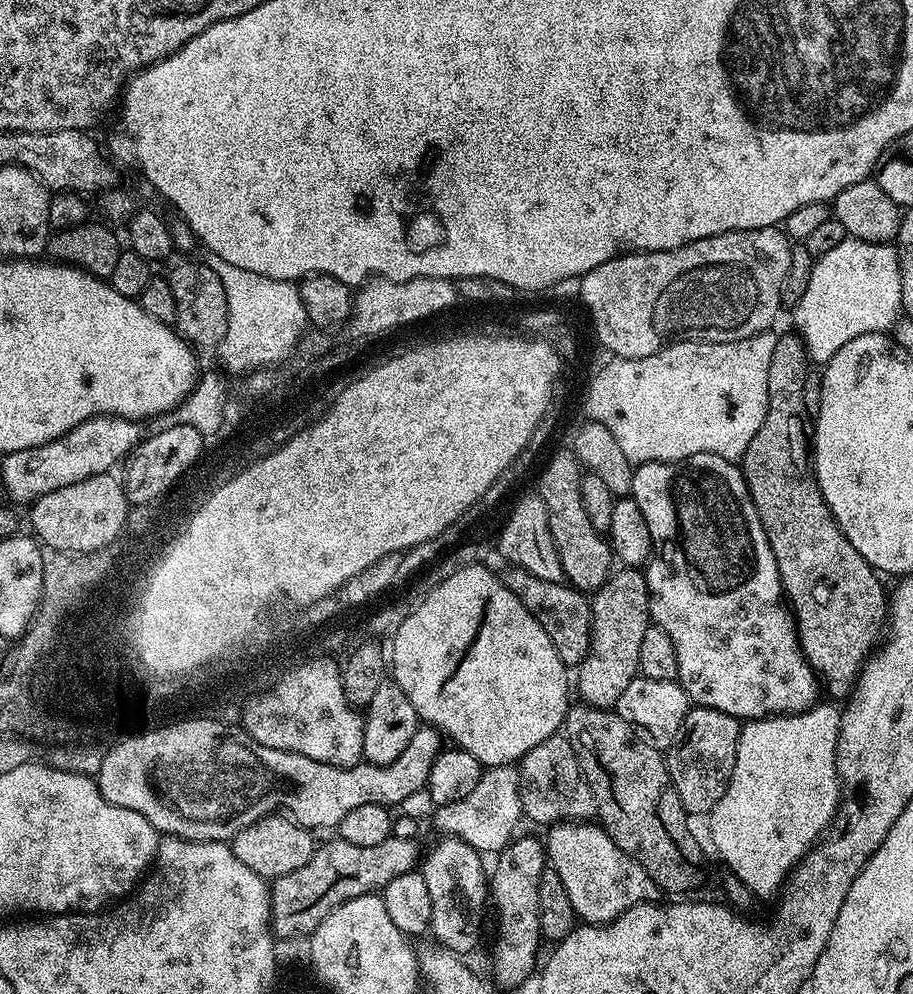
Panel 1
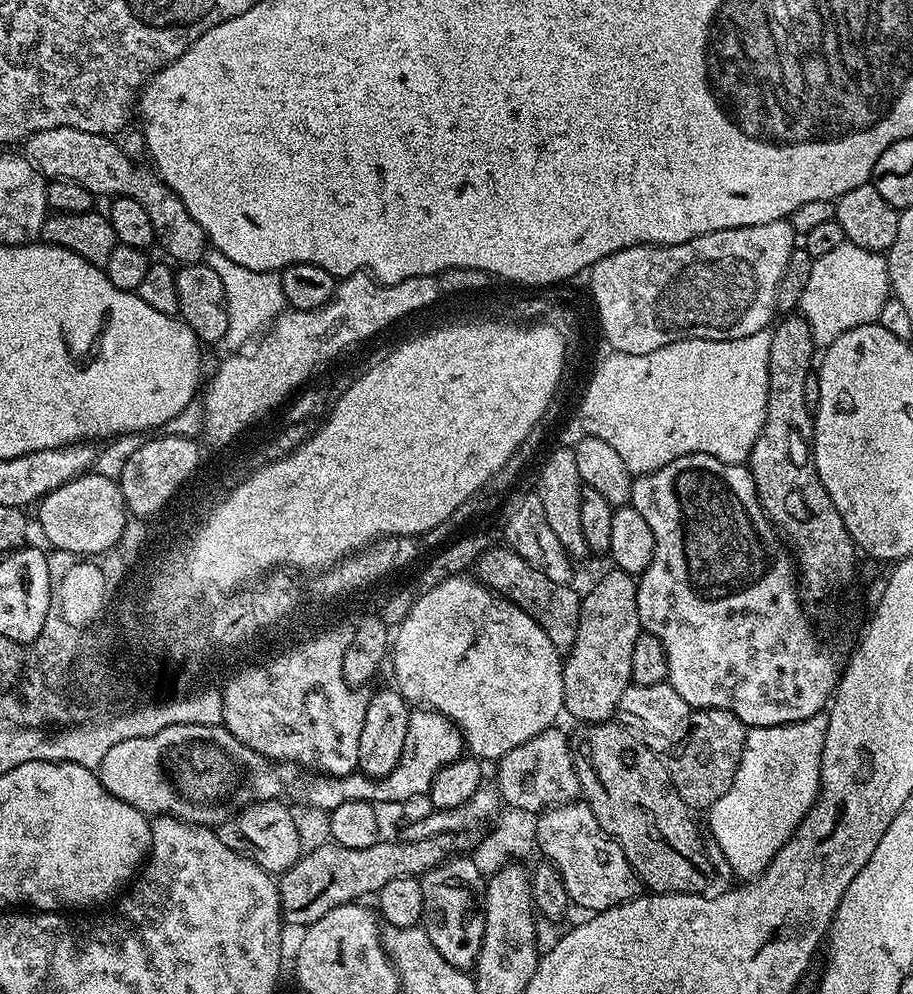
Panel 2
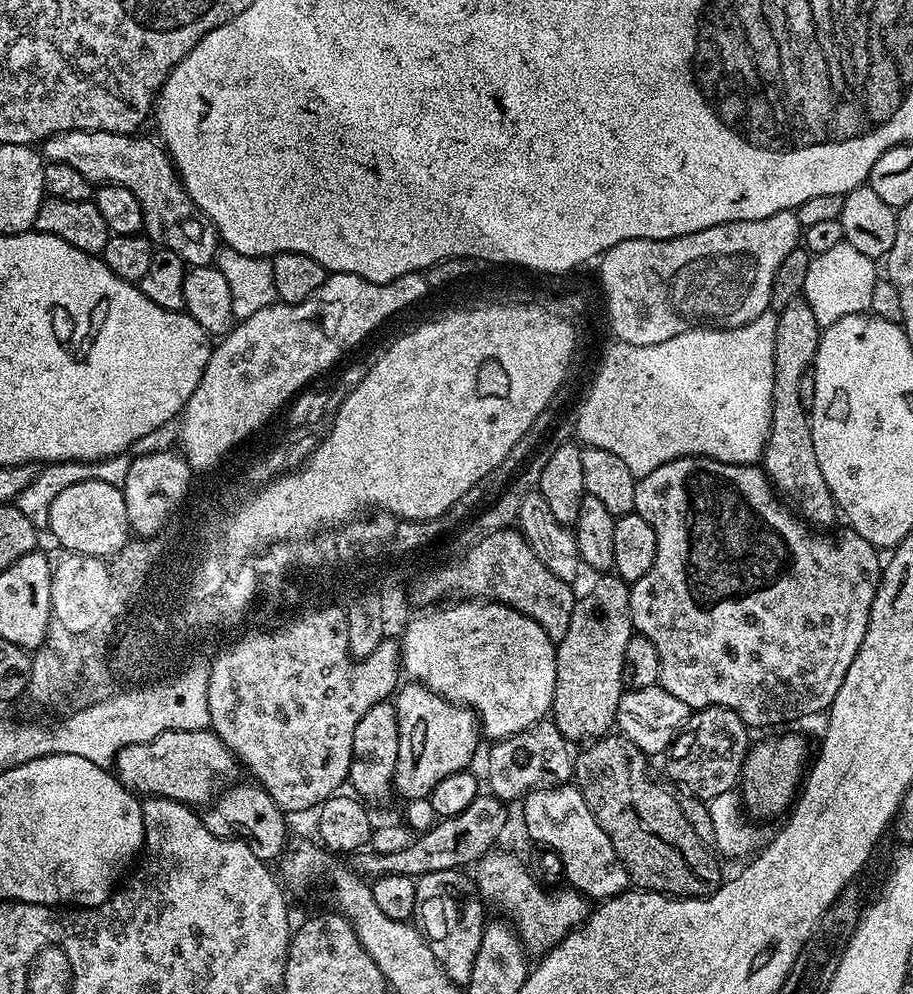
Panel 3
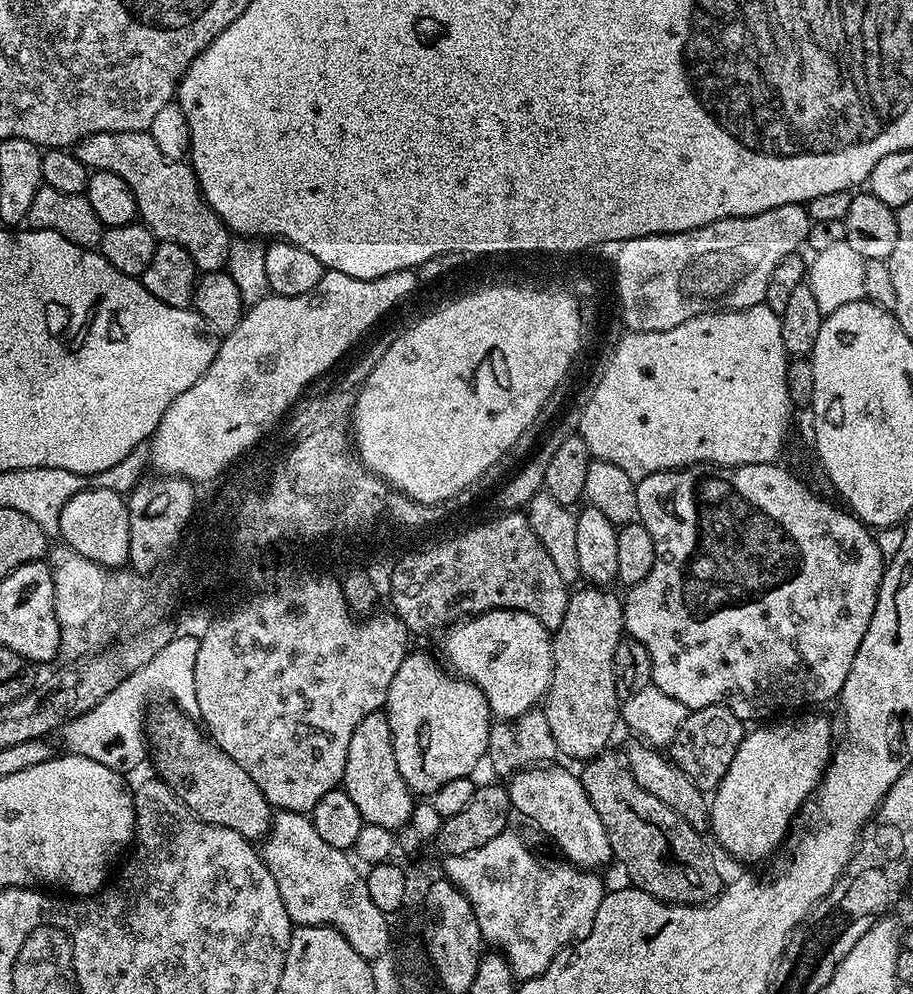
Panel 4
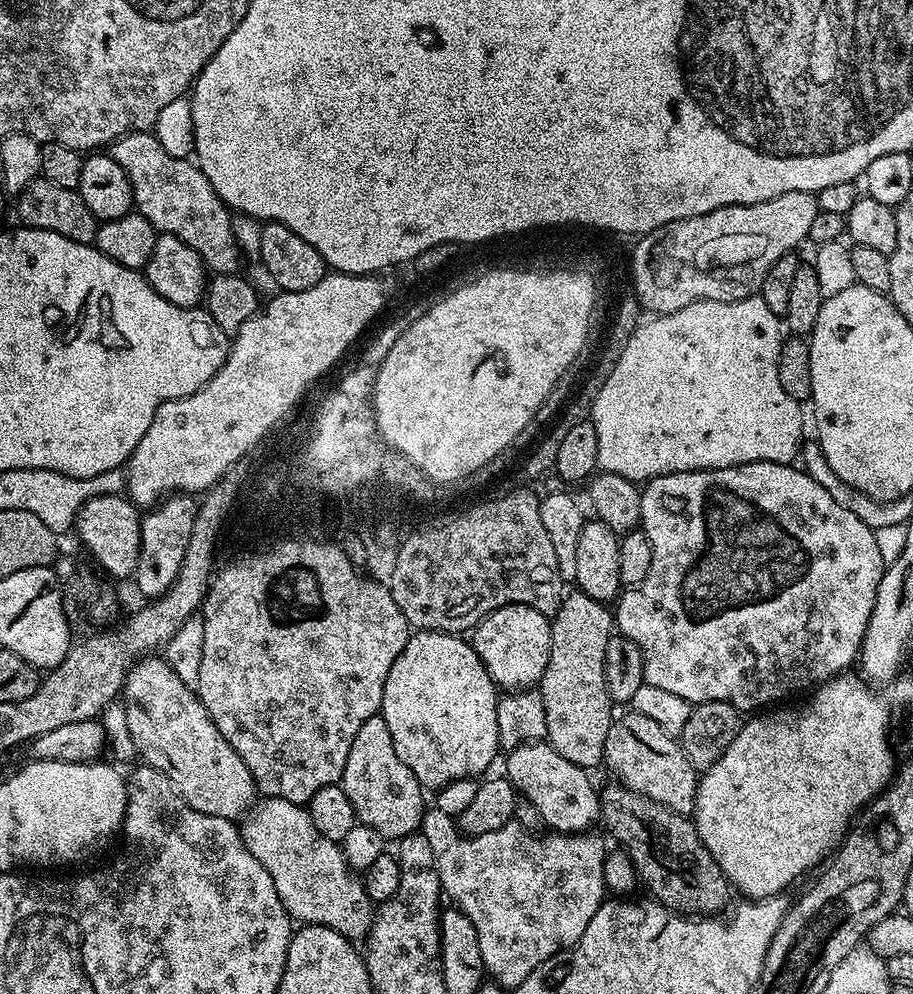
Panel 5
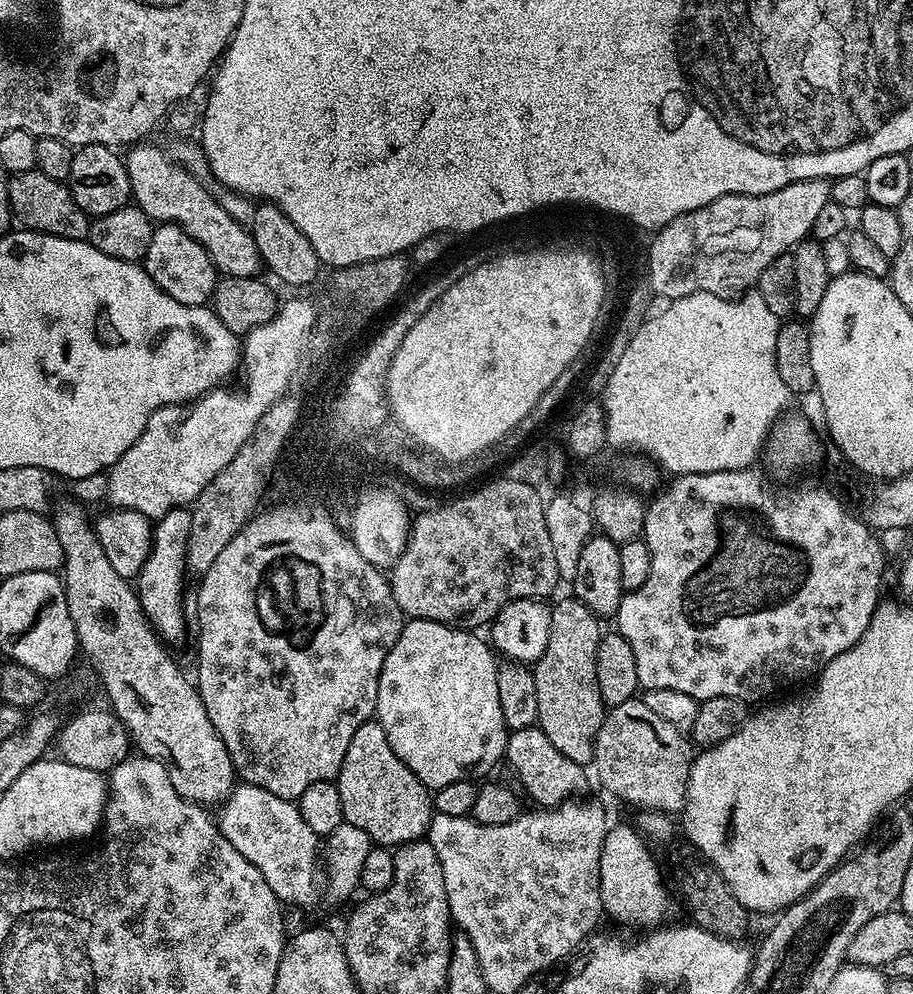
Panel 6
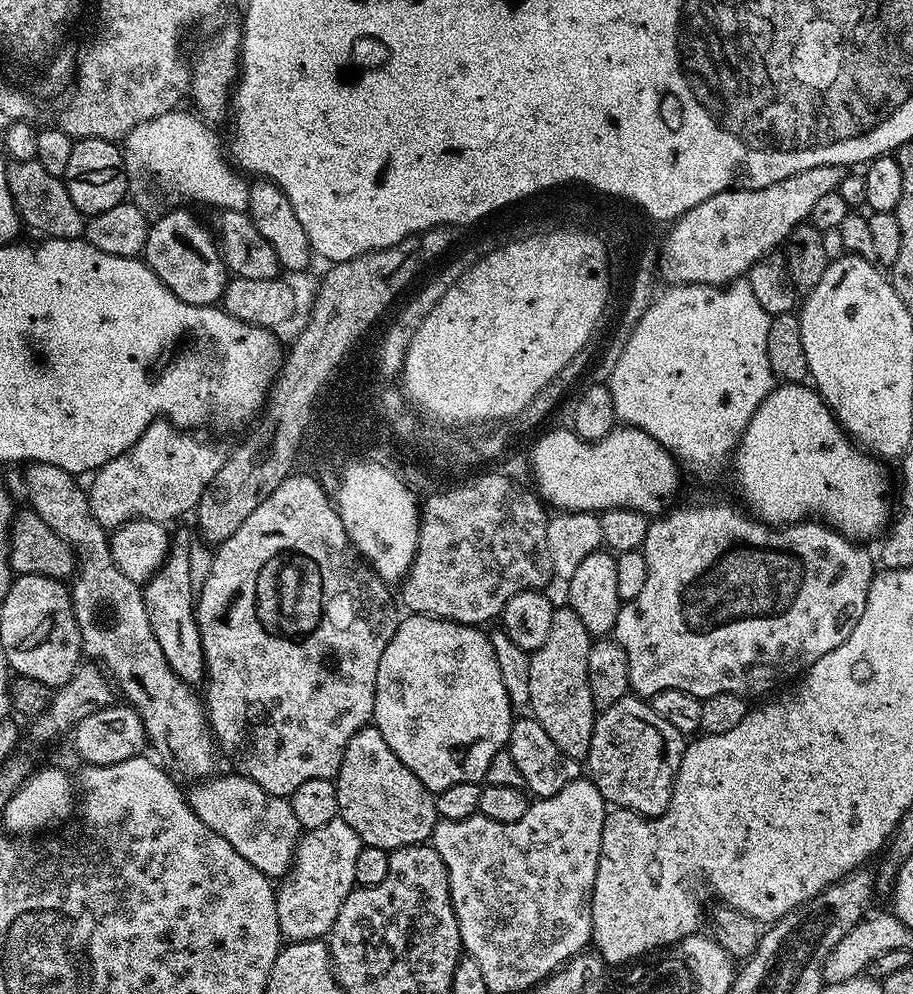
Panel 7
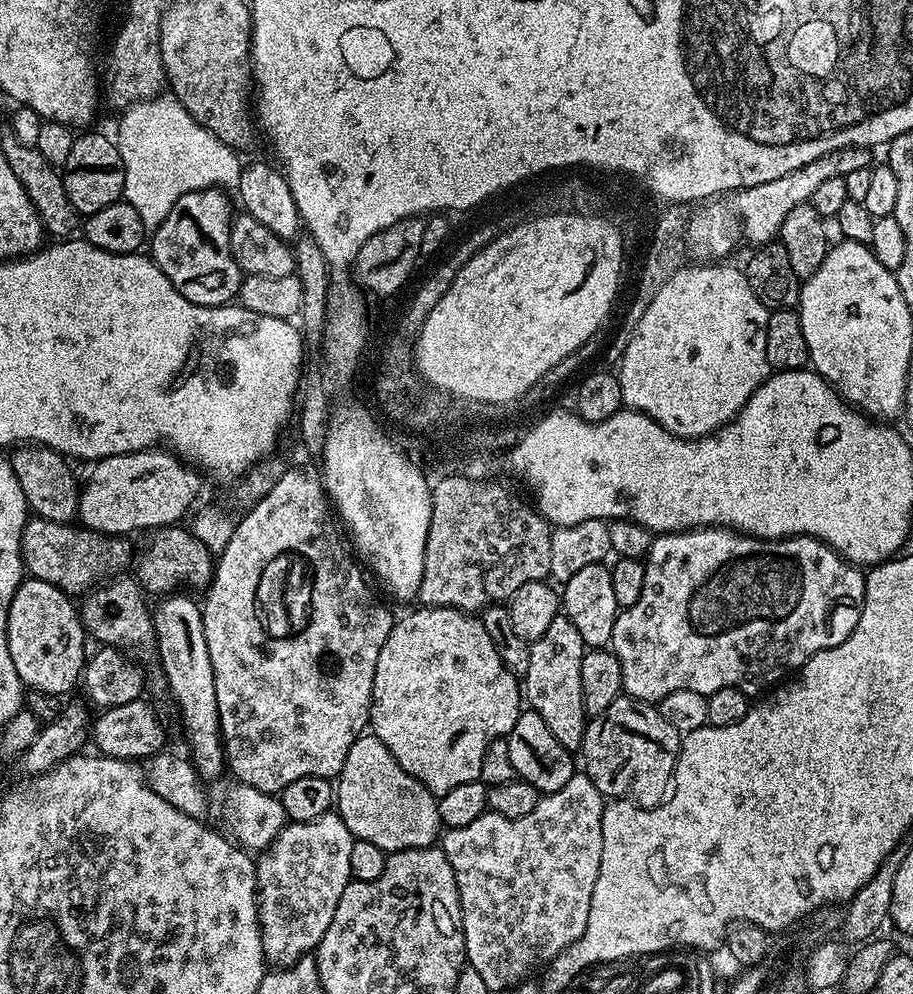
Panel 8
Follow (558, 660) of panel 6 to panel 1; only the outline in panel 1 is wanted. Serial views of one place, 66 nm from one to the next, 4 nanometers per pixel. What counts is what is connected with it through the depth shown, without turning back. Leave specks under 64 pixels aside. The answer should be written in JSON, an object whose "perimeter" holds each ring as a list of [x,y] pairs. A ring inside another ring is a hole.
{"perimeter":[[[617,567],[609,575],[601,588],[597,588],[590,600],[592,606],[592,637],[586,658],[578,665],[574,676],[574,688],[580,691],[579,699],[592,708],[605,710],[615,709],[618,698],[626,686],[630,686],[632,679],[640,671],[638,666],[638,649],[642,646],[642,637],[650,627],[648,614],[648,583],[643,571],[638,568]]]}

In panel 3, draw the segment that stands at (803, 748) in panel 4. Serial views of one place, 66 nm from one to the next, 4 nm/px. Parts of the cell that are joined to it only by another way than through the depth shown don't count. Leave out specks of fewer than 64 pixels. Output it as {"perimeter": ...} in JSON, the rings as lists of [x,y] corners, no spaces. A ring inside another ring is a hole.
{"perimeter":[[[780,736],[777,740],[753,743],[742,773],[742,800],[747,811],[749,808],[756,816],[776,816],[780,811],[783,813],[793,803],[801,787],[809,760],[808,744],[800,736]]]}

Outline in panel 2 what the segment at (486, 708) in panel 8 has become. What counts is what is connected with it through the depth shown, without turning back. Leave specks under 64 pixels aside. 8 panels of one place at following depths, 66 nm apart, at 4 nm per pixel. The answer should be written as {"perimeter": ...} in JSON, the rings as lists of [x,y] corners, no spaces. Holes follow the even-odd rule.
{"perimeter":[[[431,710],[409,711],[406,742],[402,746],[402,758],[398,758],[398,766],[394,766],[392,773],[383,778],[360,778],[354,792],[355,799],[377,806],[388,803],[402,806],[410,798],[414,798],[414,794],[427,796],[438,770],[461,759],[465,748],[460,729],[442,713]]]}

